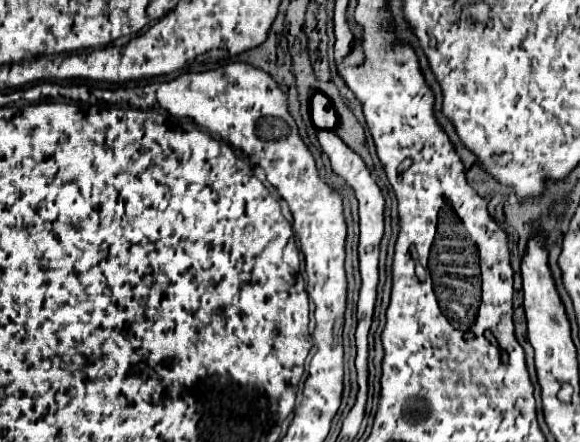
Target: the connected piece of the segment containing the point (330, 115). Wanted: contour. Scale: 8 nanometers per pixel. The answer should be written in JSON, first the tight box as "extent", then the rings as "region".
{"extent":[310,91,338,129],"region":[[[316,91],[310,97],[310,117],[312,117],[312,123],[320,129],[334,129],[338,121],[330,99],[320,91]]]}

